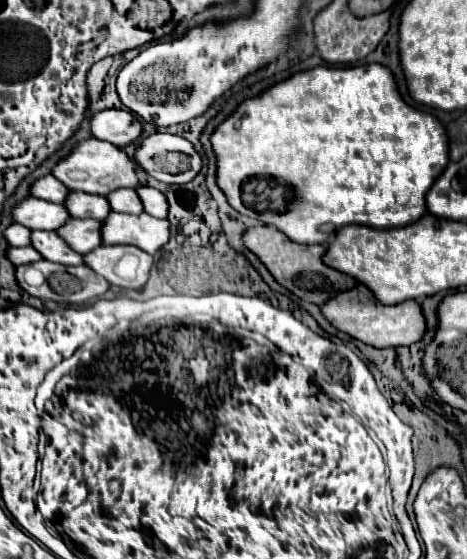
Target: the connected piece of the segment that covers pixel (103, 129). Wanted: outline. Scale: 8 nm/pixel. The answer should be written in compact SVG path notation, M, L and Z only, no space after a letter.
M103 110L91 118L91 132L99 140L125 148L141 136L143 128L129 110Z

